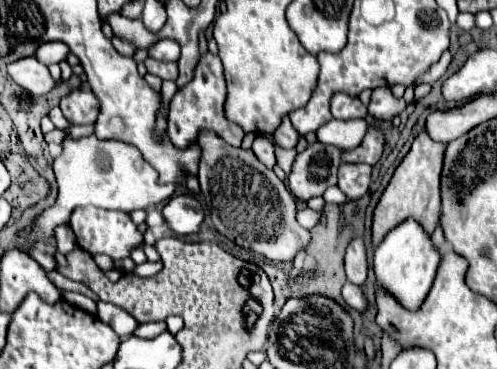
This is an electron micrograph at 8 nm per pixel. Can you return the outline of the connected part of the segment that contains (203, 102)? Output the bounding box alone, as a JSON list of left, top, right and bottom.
[168,51,244,149]

